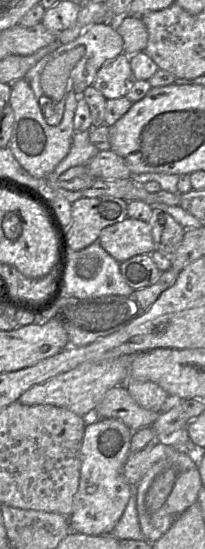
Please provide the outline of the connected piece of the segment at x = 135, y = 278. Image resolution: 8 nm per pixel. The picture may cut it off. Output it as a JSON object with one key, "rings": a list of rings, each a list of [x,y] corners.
{"rings":[[[151,254],[137,255],[120,263],[120,270],[124,280],[134,290],[155,284],[162,274]]]}

